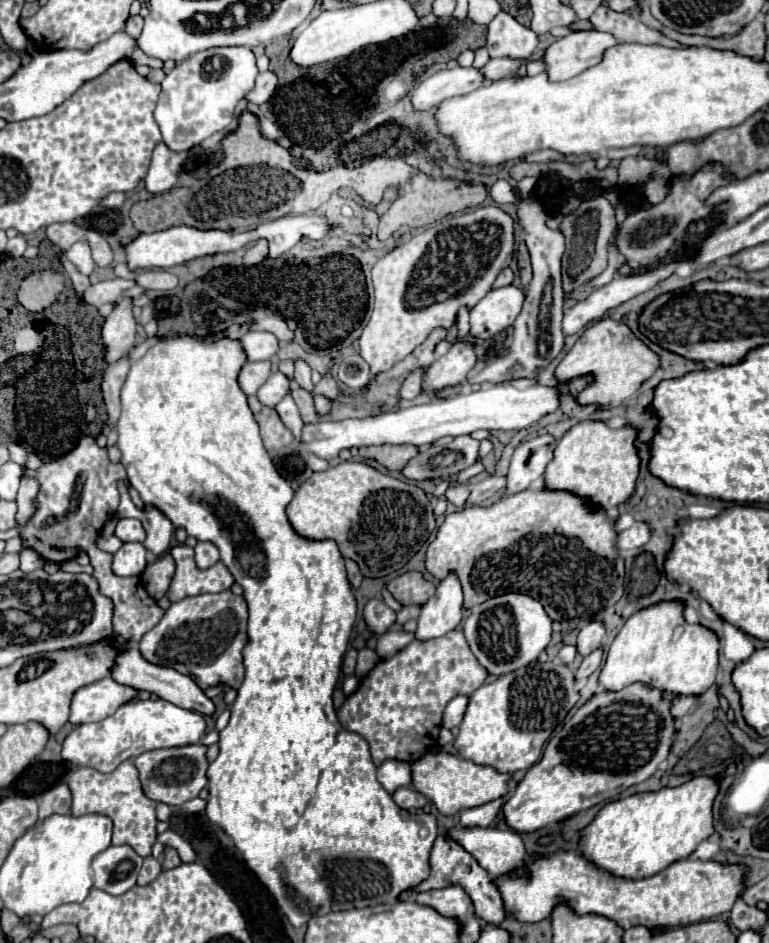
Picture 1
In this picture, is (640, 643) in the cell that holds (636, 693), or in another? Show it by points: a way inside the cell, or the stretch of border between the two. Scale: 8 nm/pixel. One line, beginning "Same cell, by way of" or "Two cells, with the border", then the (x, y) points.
Two cells, with the border (601, 688), (615, 691), (622, 690), (633, 682), (644, 682), (644, 685), (664, 690), (666, 693), (676, 694), (679, 698)

